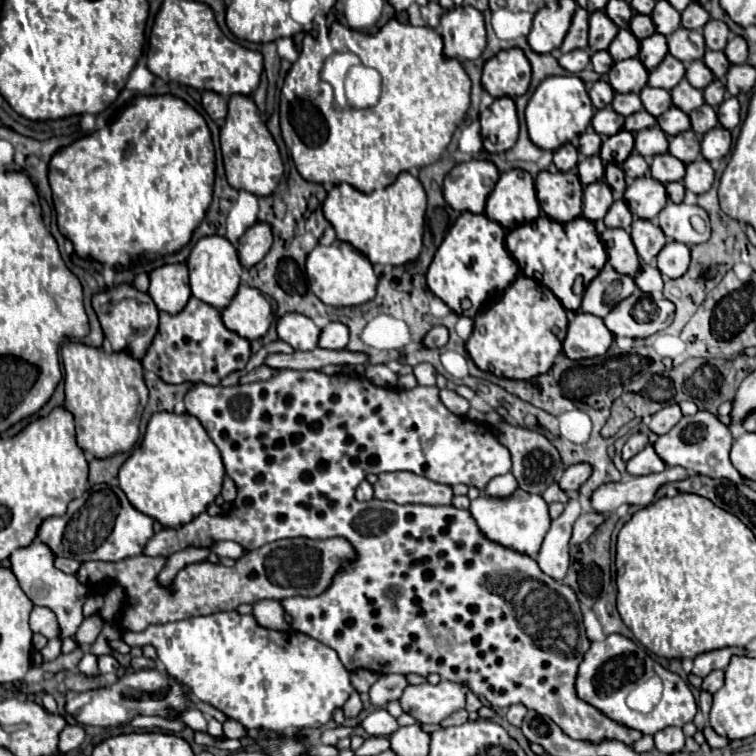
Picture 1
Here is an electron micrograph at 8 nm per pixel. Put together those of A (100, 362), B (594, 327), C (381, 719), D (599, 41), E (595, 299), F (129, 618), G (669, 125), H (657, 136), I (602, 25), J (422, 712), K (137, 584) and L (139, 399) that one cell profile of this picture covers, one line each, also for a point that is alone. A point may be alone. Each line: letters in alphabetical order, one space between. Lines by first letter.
A L
B
C
D I
E
F K
G
H
J

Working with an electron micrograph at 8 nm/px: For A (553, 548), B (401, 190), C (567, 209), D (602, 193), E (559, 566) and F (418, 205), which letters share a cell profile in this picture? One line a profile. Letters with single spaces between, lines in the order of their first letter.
A E
B F
C
D

